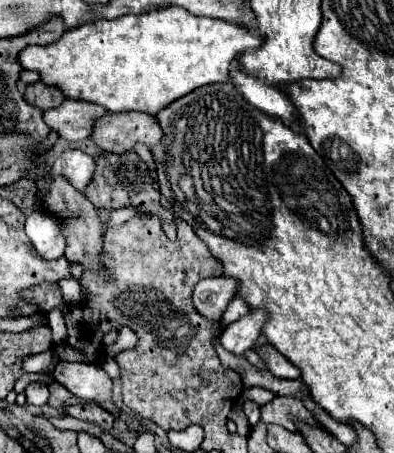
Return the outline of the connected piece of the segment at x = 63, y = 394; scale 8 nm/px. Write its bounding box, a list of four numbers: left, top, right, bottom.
[47,381,73,409]

